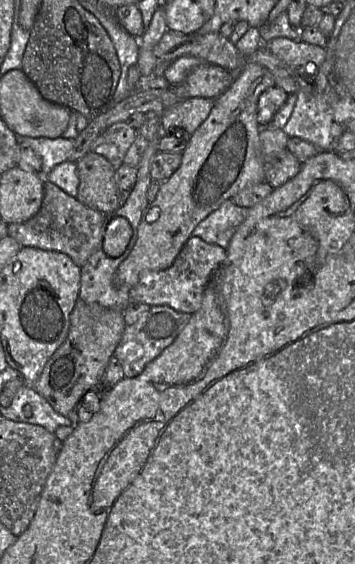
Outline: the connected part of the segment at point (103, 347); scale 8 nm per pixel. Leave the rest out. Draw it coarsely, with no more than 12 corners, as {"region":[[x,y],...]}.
{"region":[[78,297],[35,390],[67,417],[104,373],[122,310]]}

